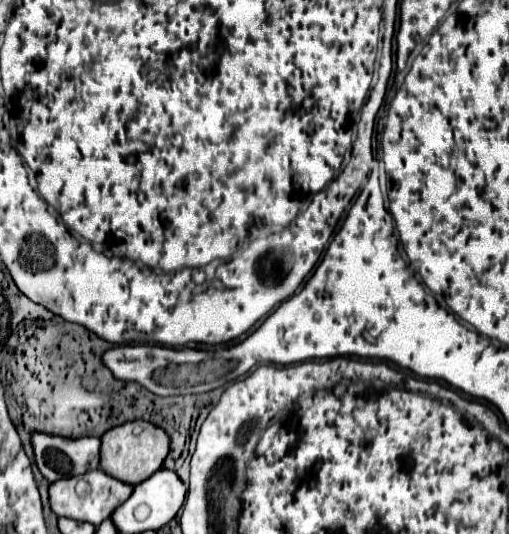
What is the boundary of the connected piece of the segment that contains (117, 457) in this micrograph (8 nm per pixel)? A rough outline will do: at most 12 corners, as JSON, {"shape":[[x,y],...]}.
{"shape":[[145,420],[101,438],[101,468],[135,486],[163,466],[171,438]]}

